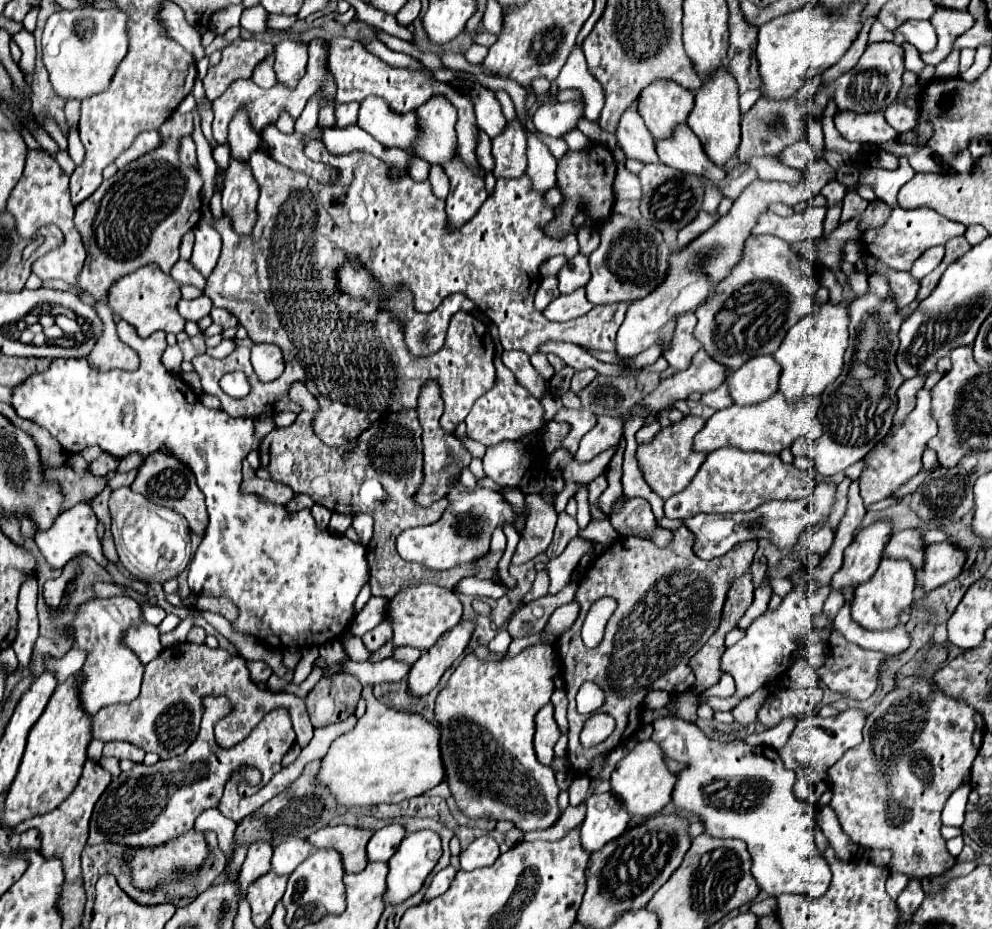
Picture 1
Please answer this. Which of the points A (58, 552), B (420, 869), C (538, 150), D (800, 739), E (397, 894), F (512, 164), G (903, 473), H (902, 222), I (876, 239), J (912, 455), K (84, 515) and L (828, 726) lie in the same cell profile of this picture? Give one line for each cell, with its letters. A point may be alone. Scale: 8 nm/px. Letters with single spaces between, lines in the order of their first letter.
A K
B E
C
D L
F
G J
H I

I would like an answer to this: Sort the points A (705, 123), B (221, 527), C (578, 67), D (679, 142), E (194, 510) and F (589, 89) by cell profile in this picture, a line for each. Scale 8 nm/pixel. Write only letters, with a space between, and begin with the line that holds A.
A
B
C F
D
E

